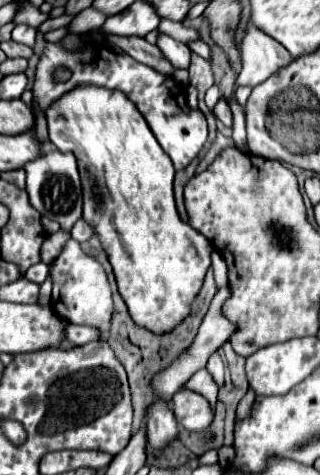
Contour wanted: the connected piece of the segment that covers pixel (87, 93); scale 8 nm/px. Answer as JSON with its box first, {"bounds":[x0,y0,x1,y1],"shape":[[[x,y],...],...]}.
{"bounds":[45,87,211,335],"shape":[[[77,87],[77,91],[69,91],[69,95],[63,95],[53,103],[45,117],[53,145],[59,151],[71,151],[77,157],[83,187],[83,219],[93,227],[105,249],[131,319],[155,335],[173,331],[183,319],[187,319],[187,315],[191,315],[191,305],[199,295],[205,273],[211,265],[211,243],[205,235],[179,219],[173,199],[175,167],[169,155],[151,135],[141,113],[129,103],[129,99],[125,99],[125,95],[121,95],[121,91]]]}

